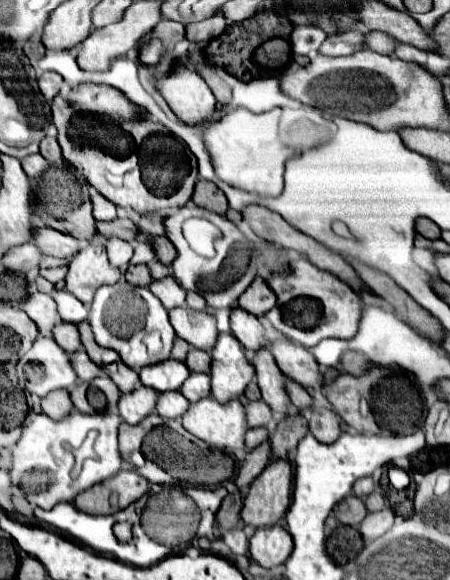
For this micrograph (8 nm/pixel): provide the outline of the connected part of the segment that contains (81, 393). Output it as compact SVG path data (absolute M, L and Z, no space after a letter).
M79 383L73 391L71 391L71 401L73 405L81 411L81 413L97 413L89 401L87 401L87 389L89 389L89 383Z

